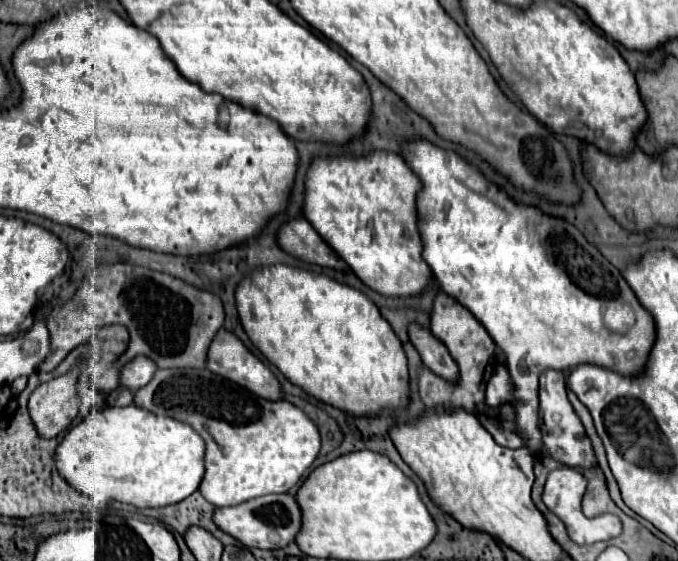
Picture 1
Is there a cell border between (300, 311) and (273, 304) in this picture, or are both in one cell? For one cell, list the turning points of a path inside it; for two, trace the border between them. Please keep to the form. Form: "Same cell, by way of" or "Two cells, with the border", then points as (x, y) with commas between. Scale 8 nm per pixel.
Same cell, by way of (286, 306)

